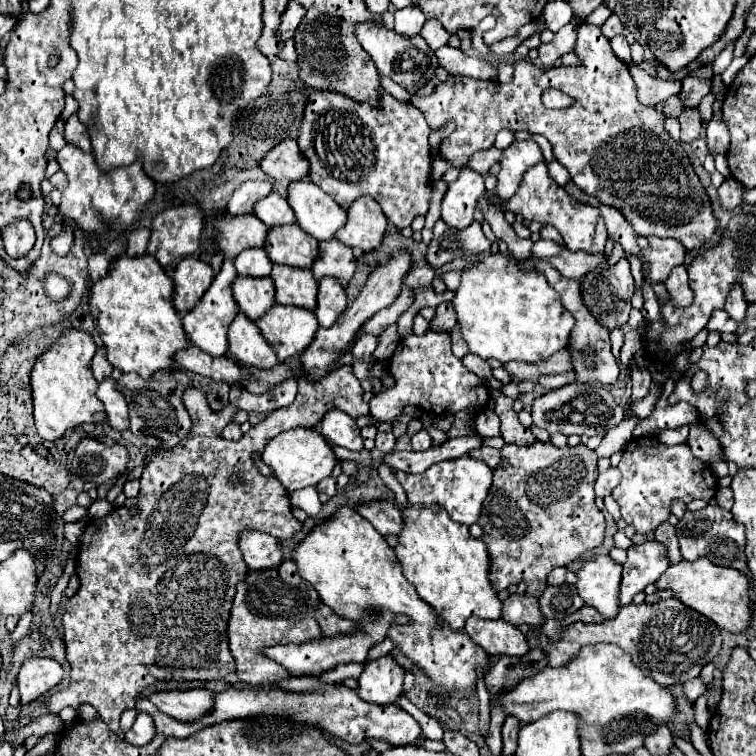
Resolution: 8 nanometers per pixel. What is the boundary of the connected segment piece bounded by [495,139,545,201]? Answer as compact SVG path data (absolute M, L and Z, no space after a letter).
M513 141L501 157L501 173L497 175L497 193L503 201L509 201L523 181L529 167L543 163L543 153L535 141Z

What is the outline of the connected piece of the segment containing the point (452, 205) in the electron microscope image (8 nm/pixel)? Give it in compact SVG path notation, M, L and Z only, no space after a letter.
M463 167L459 179L449 185L443 203L441 203L441 219L453 229L465 229L473 223L473 211L477 205L477 197L485 191L483 175Z

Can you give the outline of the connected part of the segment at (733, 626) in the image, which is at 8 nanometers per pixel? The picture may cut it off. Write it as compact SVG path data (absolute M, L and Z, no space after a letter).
M709 559L681 561L677 565L669 565L669 569L657 581L659 589L671 589L677 599L691 605L691 609L707 615L719 629L731 633L745 633L753 621L753 613L749 607L749 579L745 573L729 567L713 565Z

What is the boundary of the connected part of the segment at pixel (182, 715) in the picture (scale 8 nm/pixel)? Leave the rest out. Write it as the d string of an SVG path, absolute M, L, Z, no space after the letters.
M209 689L163 691L163 693L153 693L149 701L169 717L183 723L193 723L211 715L215 705L215 693Z

